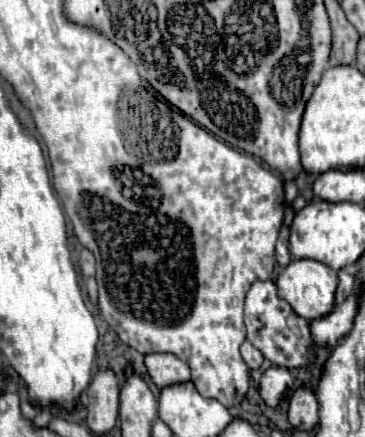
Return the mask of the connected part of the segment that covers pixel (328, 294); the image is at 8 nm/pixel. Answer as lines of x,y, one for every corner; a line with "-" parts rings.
297,259
291,261
277,277
279,295
293,307
293,311
303,319
317,319
327,315
335,307
335,289
337,289
337,271
327,267
325,263
313,259

